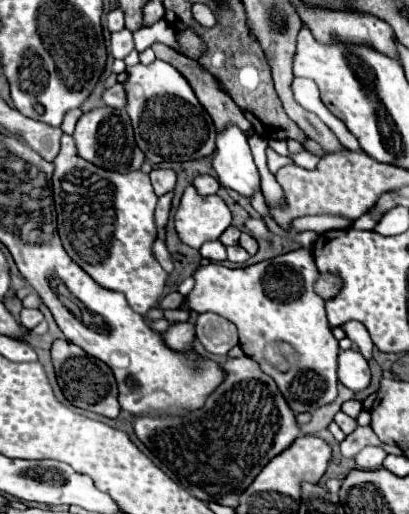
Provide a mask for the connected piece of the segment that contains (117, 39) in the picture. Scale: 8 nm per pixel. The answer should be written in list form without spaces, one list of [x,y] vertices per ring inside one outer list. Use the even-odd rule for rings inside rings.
[[[129,29],[117,31],[111,35],[111,53],[115,59],[125,59],[135,49],[133,33]]]

